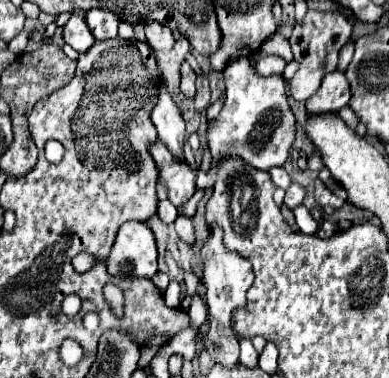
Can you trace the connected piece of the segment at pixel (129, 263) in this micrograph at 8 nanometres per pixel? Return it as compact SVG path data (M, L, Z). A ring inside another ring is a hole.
M125 222L119 228L107 258L107 272L123 278L125 270L133 278L153 278L157 274L157 244L145 222Z

